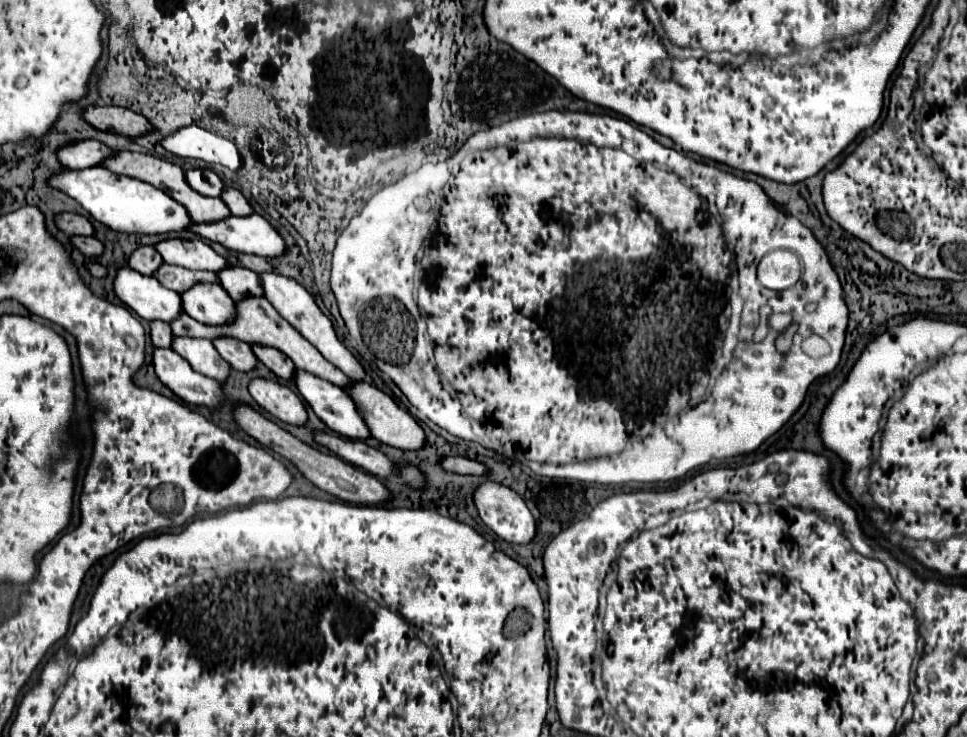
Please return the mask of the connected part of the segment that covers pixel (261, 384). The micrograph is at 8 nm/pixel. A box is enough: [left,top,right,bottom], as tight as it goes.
[249,378,307,426]

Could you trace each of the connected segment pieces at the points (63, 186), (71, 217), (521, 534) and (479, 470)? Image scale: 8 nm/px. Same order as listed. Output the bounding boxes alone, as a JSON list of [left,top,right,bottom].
[[49,166,193,234],[57,212,95,236],[475,484,537,544],[441,458,489,476]]

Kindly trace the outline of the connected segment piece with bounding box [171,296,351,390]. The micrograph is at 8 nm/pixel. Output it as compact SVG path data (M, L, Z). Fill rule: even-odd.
M249 296L241 302L237 302L235 322L225 324L225 326L205 326L205 324L199 324L197 320L193 320L189 314L183 314L181 318L171 322L171 328L173 328L175 336L191 336L191 338L207 338L207 340L215 340L217 336L227 336L227 338L237 338L241 342L247 342L251 346L253 344L271 346L271 348L277 348L283 354L287 354L299 370L305 370L313 376L319 376L319 378L323 378L323 380L327 380L327 382L331 382L331 384L335 384L343 390L349 390L349 386L351 386L349 378L337 366L329 364L321 356L321 352L317 352L317 348L313 348L313 344L309 344L307 340L301 340L301 336L297 336L297 332L293 332L293 326L287 320L281 320L281 316L277 316L277 310L265 298Z

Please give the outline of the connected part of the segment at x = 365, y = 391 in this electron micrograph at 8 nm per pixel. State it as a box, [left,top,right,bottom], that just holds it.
[349,382,427,450]

